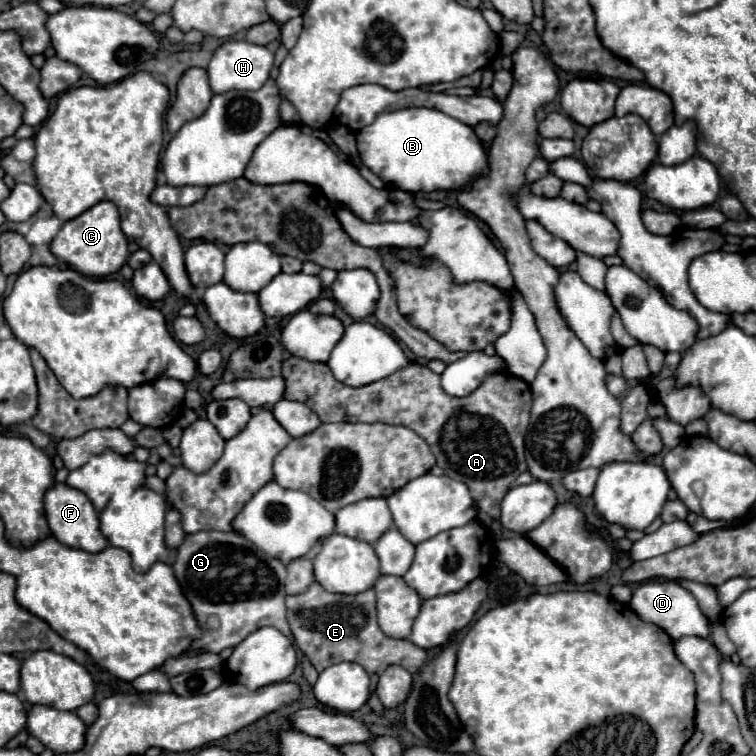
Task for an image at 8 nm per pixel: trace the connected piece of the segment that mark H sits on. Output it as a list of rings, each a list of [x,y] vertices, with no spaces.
[[[229,40],[215,50],[215,54],[209,62],[207,74],[209,74],[211,90],[215,94],[223,94],[229,90],[257,90],[257,88],[261,88],[267,82],[271,68],[273,68],[273,54],[265,46],[249,44],[245,40]]]

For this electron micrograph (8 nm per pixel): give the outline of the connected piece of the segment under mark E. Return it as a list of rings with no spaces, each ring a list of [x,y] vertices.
[[[315,582],[307,592],[287,596],[287,620],[295,644],[309,658],[317,672],[323,672],[339,662],[357,662],[369,674],[381,674],[391,664],[399,664],[415,674],[427,660],[427,650],[415,646],[411,640],[389,638],[377,626],[375,590],[365,590],[357,596],[345,596],[331,594]]]

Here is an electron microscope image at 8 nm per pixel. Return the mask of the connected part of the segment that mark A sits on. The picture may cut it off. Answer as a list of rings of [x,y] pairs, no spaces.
[[[291,356],[283,362],[283,376],[287,382],[285,398],[307,404],[323,422],[383,422],[401,424],[417,432],[429,444],[445,476],[467,484],[479,510],[491,518],[499,518],[501,500],[515,478],[527,470],[523,438],[533,398],[529,384],[509,372],[489,376],[465,398],[445,394],[439,376],[421,364],[411,364],[379,382],[351,388],[335,380],[327,364]]]

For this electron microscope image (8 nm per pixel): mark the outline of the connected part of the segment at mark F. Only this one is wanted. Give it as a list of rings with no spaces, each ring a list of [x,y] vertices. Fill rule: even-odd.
[[[53,484],[45,494],[45,512],[47,512],[51,534],[61,544],[91,552],[91,554],[97,554],[109,546],[109,542],[105,540],[99,528],[99,512],[93,508],[91,500],[83,492],[77,492],[75,488],[69,488],[67,484]]]

